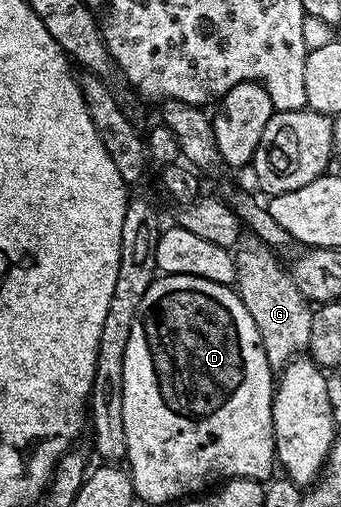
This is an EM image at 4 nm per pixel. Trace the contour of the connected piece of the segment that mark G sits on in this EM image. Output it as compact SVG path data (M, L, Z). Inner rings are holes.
M250 234L239 237L233 249L237 265L237 291L249 318L261 334L265 358L272 370L282 370L289 361L307 352L312 305L295 285L290 271L275 261L276 253L261 238Z

